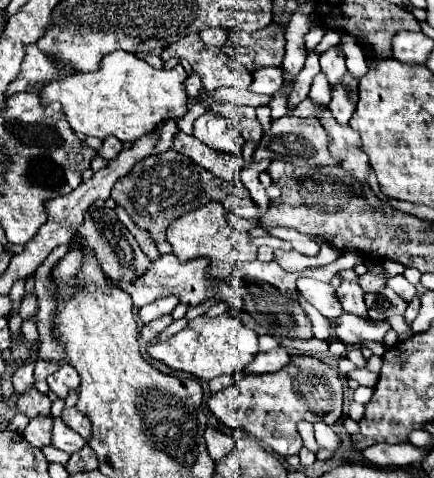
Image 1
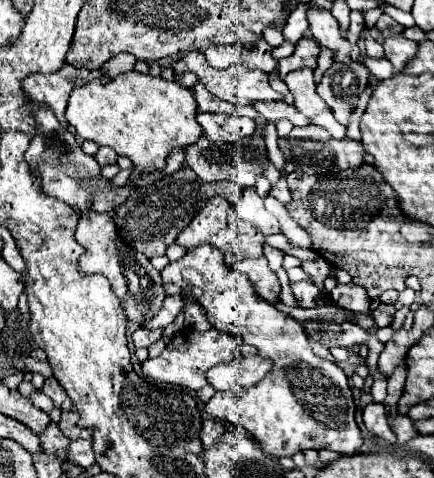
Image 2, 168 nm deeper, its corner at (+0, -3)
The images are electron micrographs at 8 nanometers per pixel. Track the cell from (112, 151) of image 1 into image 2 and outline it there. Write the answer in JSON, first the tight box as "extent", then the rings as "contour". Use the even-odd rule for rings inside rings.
{"extent":[96,148,118,166],"contour":[[[100,148],[98,152],[96,152],[96,162],[100,164],[100,166],[108,166],[108,164],[114,164],[116,162],[116,158],[118,158],[118,154],[112,150],[112,148]]]}

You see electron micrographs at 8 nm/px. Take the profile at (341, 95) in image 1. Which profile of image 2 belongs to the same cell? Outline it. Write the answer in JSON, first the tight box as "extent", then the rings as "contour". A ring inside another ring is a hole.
{"extent":[316,62,370,124],"contour":[[[334,62],[316,84],[318,96],[330,106],[340,124],[348,124],[358,104],[358,96],[370,82],[370,70],[360,62]]]}

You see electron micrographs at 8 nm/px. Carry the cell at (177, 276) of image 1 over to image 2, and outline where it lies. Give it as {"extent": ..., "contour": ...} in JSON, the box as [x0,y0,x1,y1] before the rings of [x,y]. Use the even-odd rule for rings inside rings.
{"extent":[162,244,362,456],"contour":[[[200,244],[192,250],[188,250],[180,260],[170,262],[166,266],[166,270],[162,272],[162,280],[164,280],[164,288],[166,294],[186,294],[184,290],[188,290],[206,310],[208,320],[214,328],[218,330],[226,330],[234,336],[240,336],[242,342],[254,346],[254,348],[280,348],[278,350],[278,358],[270,370],[270,374],[256,386],[244,390],[242,394],[234,394],[234,392],[216,392],[208,402],[206,402],[206,412],[216,418],[216,420],[224,420],[236,426],[242,426],[244,430],[248,430],[256,442],[262,444],[262,450],[270,456],[294,456],[296,452],[304,452],[304,450],[320,450],[320,448],[328,448],[340,454],[356,454],[362,446],[362,432],[354,420],[356,414],[356,404],[354,404],[354,396],[348,384],[346,374],[342,372],[342,368],[330,360],[324,360],[320,356],[316,356],[312,352],[312,346],[304,334],[304,328],[300,326],[300,322],[296,322],[294,318],[278,312],[272,304],[268,304],[266,300],[262,300],[252,284],[248,282],[246,274],[240,274],[238,270],[232,270],[224,264],[224,256],[218,248],[214,248],[212,244]]]}

